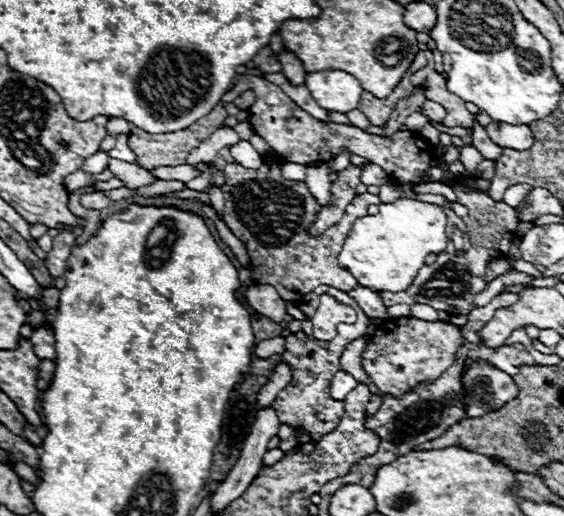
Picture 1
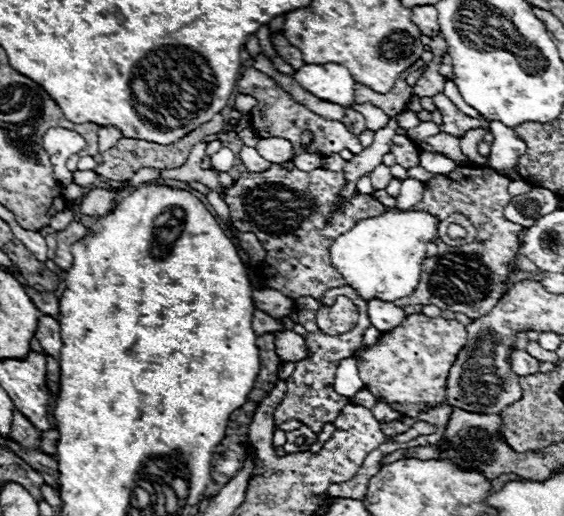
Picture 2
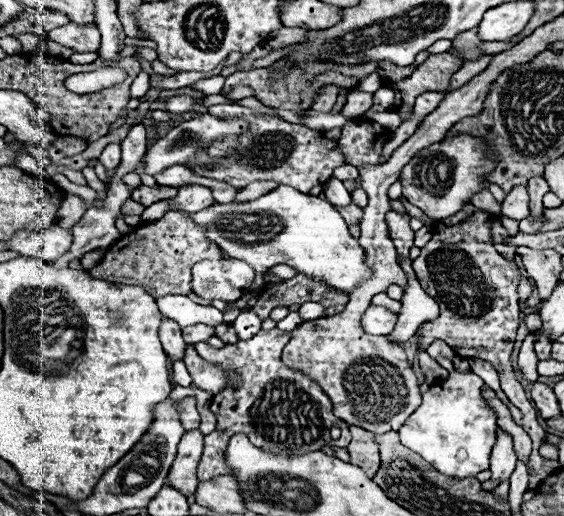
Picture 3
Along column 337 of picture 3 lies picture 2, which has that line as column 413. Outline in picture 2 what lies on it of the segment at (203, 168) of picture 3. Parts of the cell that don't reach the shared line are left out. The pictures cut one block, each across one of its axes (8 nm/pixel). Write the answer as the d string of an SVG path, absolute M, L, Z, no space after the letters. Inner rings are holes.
M396 134L394 136L394 146L382 158L382 164L388 166L388 168L394 166L394 164L400 164L406 170L410 170L414 166L420 166L420 156L418 156L416 144L412 144L412 140L406 138L404 134Z

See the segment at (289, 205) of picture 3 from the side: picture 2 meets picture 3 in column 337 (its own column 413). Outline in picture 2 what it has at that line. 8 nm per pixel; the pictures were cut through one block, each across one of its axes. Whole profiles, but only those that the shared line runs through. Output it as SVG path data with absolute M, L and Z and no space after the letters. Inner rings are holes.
M388 208L384 214L374 218L360 220L352 230L338 236L330 248L330 258L334 268L346 278L348 286L352 286L364 300L370 298L402 298L414 292L420 280L420 262L426 258L428 242L436 240L438 234L438 220L428 212L414 212L414 210L398 210Z

